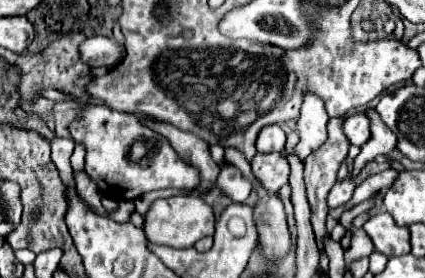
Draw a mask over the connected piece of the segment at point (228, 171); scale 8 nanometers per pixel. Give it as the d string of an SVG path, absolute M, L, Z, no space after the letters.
M223 164L221 166L221 172L219 172L217 180L215 180L215 186L221 192L227 192L227 196L233 202L245 202L249 198L251 190L253 190L251 182L233 164Z

